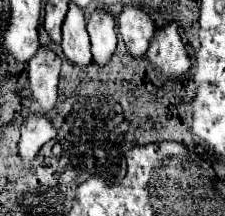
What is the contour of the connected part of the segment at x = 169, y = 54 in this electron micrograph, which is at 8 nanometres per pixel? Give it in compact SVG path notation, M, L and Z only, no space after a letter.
M169 24L155 32L155 38L147 50L147 60L155 72L173 80L181 78L189 70L191 62L181 44L177 24Z

